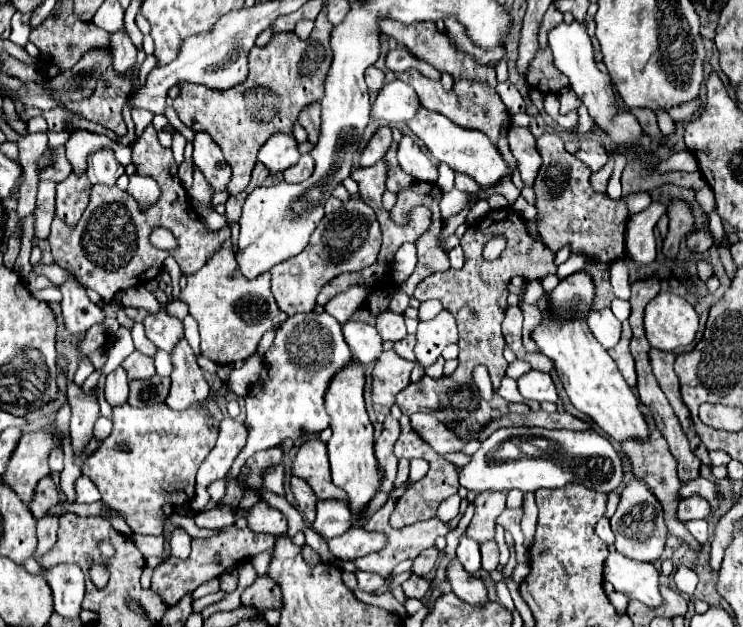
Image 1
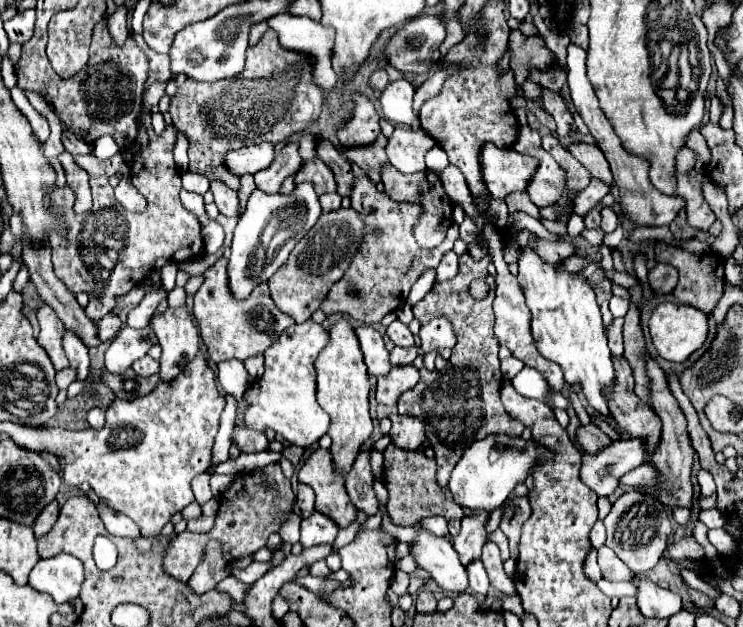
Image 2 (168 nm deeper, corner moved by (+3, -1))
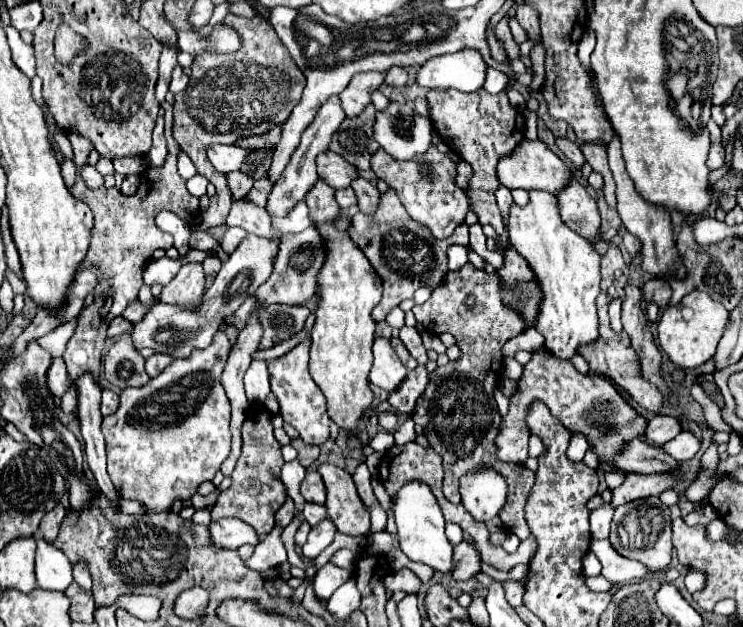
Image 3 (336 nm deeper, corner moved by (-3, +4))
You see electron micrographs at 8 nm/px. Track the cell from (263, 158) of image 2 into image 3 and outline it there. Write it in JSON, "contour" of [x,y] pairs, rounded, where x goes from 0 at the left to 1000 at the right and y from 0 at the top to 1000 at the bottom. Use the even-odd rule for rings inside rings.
{"contour":[[[281,231],[276,244],[284,263],[300,279],[319,273],[332,257],[332,247],[335,247],[335,241],[316,231]]]}

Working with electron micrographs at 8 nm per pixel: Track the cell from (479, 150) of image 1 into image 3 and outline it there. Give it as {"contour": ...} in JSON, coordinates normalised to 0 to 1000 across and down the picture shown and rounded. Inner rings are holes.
{"contour":[[[725,222],[720,225],[704,225],[693,241],[690,247],[674,254],[672,266],[672,289],[685,298],[685,301],[725,301],[725,305],[739,305],[739,308],[752,308],[758,305],[769,285],[771,285],[771,273],[766,270],[766,263],[752,250],[747,247],[736,231],[731,231]]]}

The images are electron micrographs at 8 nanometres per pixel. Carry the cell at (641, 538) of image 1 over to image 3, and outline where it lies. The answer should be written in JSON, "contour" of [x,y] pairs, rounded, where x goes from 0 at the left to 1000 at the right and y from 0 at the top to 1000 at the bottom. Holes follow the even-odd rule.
{"contour":[[[887,793],[857,796],[852,802],[841,802],[828,812],[822,831],[820,863],[825,876],[844,892],[855,892],[865,898],[876,914],[895,911],[906,892],[906,869],[903,869],[903,818],[900,809],[887,799]]]}

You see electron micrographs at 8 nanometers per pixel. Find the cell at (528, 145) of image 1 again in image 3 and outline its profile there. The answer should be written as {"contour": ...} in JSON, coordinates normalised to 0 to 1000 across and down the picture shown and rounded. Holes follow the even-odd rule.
{"contour":[[[771,285],[766,298],[760,298],[755,311],[750,311],[750,317],[752,317],[755,346],[760,349],[760,356],[785,381],[790,381],[795,391],[806,388],[809,346],[806,346],[803,324],[790,308],[790,301],[782,292],[777,292],[777,285]]]}

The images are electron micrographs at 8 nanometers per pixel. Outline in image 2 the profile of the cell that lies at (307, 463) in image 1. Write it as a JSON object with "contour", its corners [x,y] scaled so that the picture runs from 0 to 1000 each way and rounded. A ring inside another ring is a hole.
{"contour":[[[440,715],[421,718],[410,730],[400,759],[402,769],[421,778],[427,817],[445,823],[459,842],[470,839],[478,829],[480,813],[478,807],[472,807],[472,797],[464,785],[464,766],[448,756],[445,724]]]}

